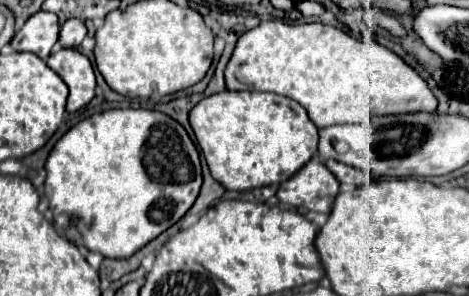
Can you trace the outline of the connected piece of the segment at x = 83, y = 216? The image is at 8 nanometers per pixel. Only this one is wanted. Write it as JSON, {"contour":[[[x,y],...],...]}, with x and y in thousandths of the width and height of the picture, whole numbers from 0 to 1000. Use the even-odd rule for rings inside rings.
{"contour":[[[237,368],[237,375],[220,375],[207,382],[190,402],[177,402],[173,416],[164,416],[160,429],[151,429],[113,497],[113,510],[100,530],[96,551],[100,571],[100,605],[96,605],[96,659],[104,666],[104,706],[113,720],[113,760],[117,774],[139,794],[143,807],[151,807],[164,828],[181,828],[190,848],[207,848],[220,868],[237,868],[237,875],[267,875],[279,868],[288,848],[296,848],[301,834],[309,834],[318,814],[326,814],[335,794],[343,794],[348,780],[356,780],[365,760],[373,760],[416,686],[416,672],[424,666],[429,625],[433,625],[433,598],[429,598],[429,537],[424,537],[424,510],[416,497],[416,483],[407,476],[403,449],[390,436],[386,416],[377,416],[369,395],[339,382],[339,375],[313,375],[313,368]]]}

